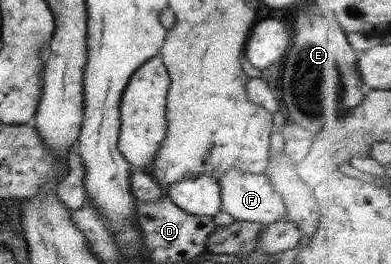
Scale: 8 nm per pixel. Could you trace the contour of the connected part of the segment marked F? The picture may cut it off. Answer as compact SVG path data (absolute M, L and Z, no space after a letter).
M228 168L218 182L221 187L221 211L231 215L235 221L258 222L267 226L286 219L286 206L282 196L274 191L266 173L246 173L236 168Z

